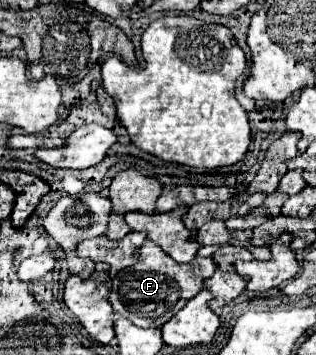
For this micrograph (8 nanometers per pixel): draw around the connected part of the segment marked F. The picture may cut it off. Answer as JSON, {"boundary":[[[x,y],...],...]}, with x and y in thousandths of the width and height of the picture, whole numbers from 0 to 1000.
{"boundary":[[[459,679],[446,696],[440,735],[377,763],[358,780],[358,820],[351,820],[351,859],[364,882],[408,899],[434,921],[509,921],[522,915],[598,842],[611,842],[642,814],[642,786],[617,775],[604,746],[554,741],[503,690],[484,679]]]}

